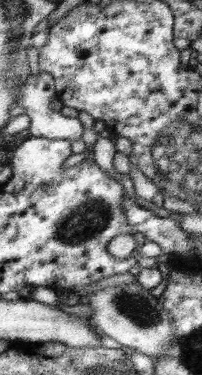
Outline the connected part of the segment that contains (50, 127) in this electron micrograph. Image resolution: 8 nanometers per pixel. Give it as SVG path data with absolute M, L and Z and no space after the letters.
M39 72L37 75L30 75L27 77L25 86L21 89L21 98L18 98L18 105L24 107L26 115L30 117L29 136L43 137L50 139L65 139L73 143L74 139L81 139L82 123L77 117L68 117L62 115L58 111L50 108L50 100L57 93L55 90L55 81L53 77L46 72Z

